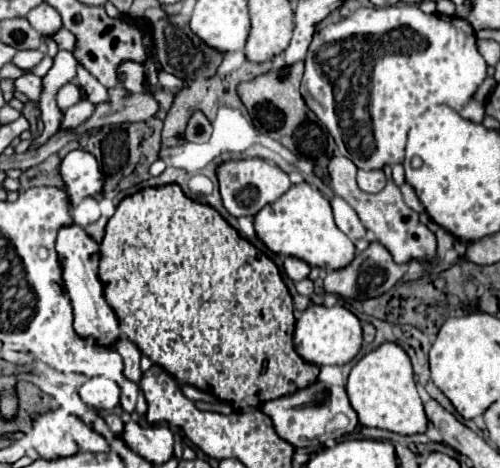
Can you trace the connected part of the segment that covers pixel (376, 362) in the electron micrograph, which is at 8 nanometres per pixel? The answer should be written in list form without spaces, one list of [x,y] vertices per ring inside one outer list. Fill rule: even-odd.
[[[381,344],[357,362],[347,380],[347,394],[361,426],[381,428],[403,436],[423,434],[427,430],[427,416],[415,388],[409,356],[397,344]]]

